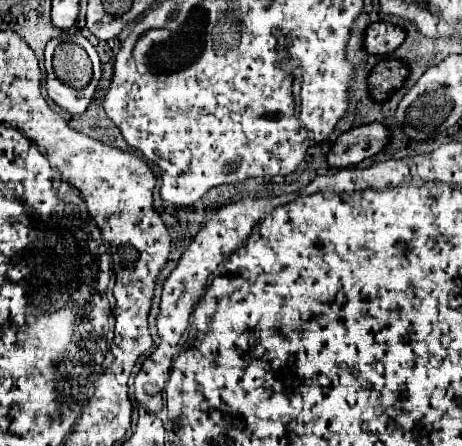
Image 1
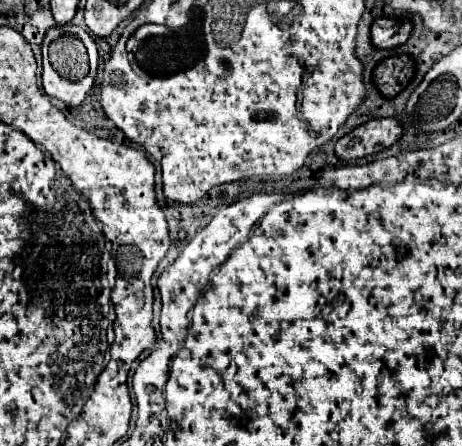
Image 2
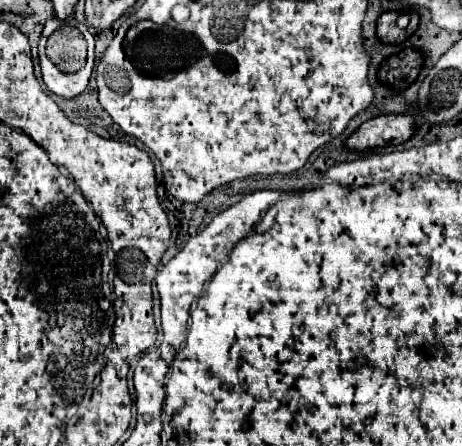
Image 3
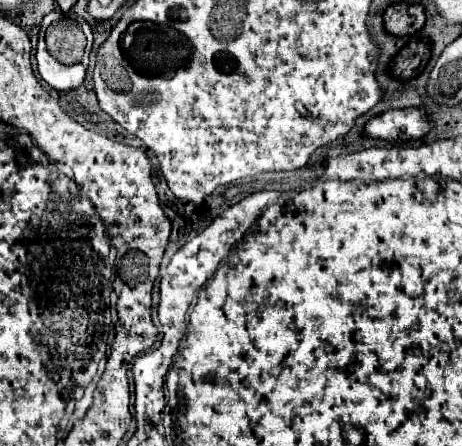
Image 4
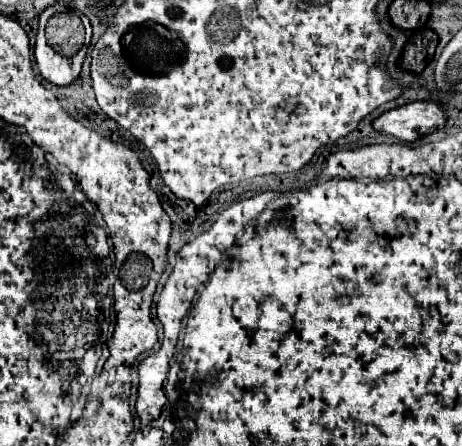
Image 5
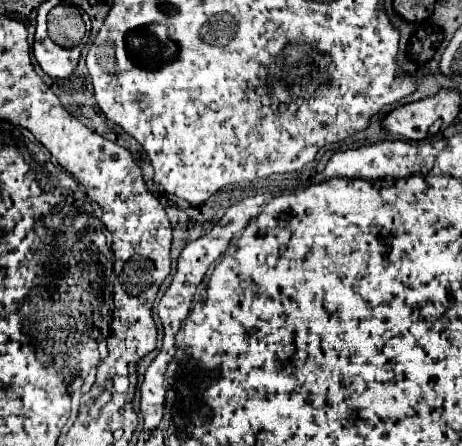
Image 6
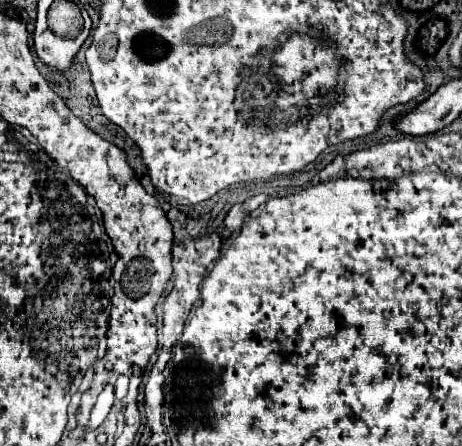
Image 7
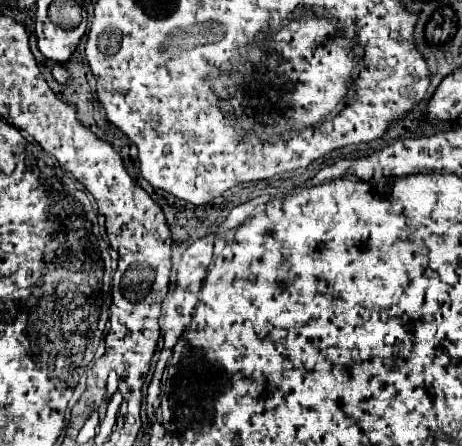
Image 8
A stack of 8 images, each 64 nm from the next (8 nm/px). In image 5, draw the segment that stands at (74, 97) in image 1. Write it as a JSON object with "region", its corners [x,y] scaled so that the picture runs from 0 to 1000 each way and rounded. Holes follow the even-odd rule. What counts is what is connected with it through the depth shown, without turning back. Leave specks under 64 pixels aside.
{"region":[[[87,31],[87,54],[82,54],[82,85],[78,85],[78,108],[74,108],[74,126],[78,126],[78,143],[87,152],[87,166],[117,193],[147,193],[156,188],[177,157],[177,139],[186,126],[186,108],[177,108],[165,126],[156,130],[139,130],[130,121],[121,121],[95,85],[95,36]]]}

